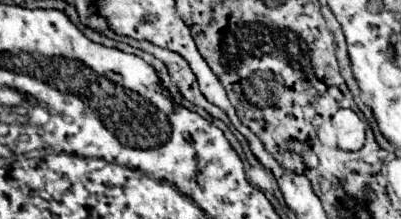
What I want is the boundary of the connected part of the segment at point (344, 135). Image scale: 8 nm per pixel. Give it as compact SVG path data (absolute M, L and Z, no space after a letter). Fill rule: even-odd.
M339 109L331 123L337 131L337 147L343 151L359 151L365 143L365 125L351 109Z

